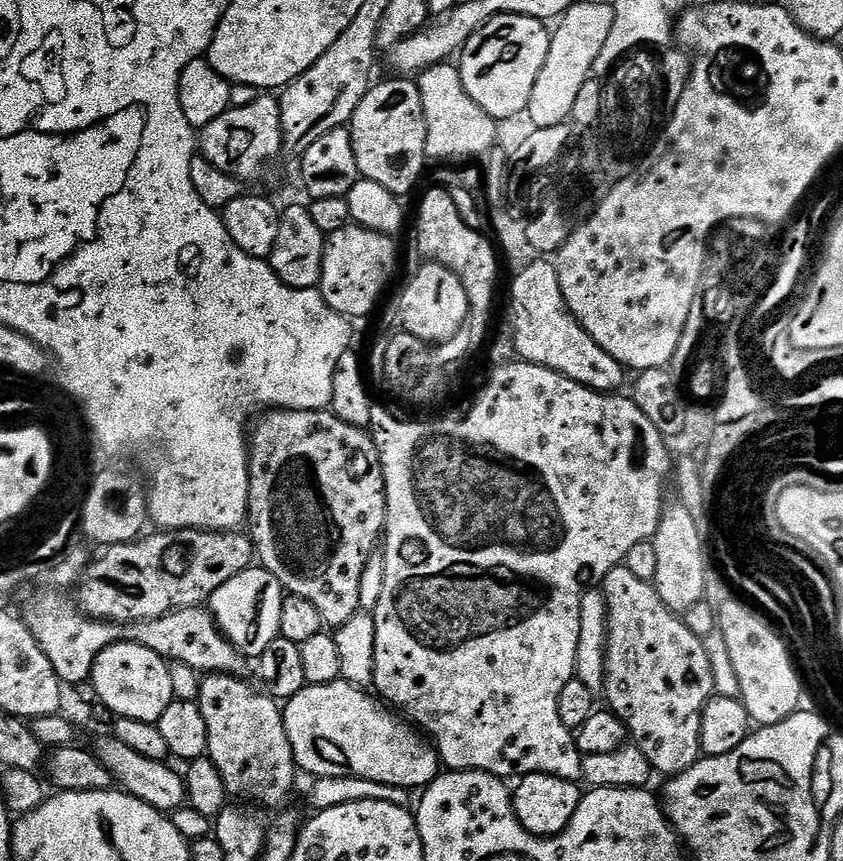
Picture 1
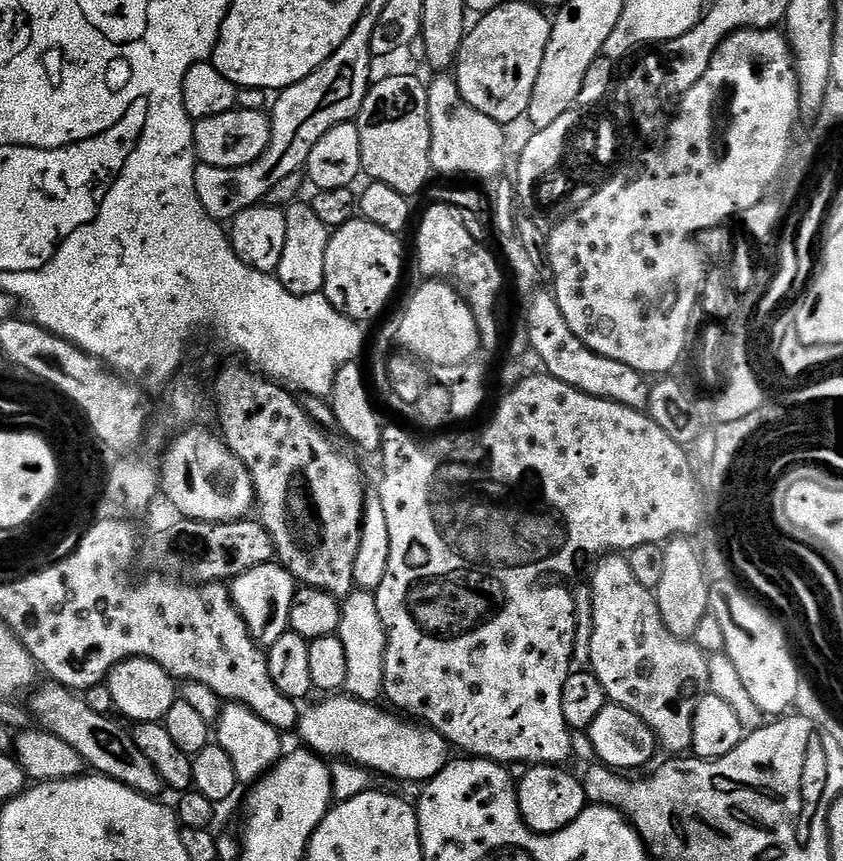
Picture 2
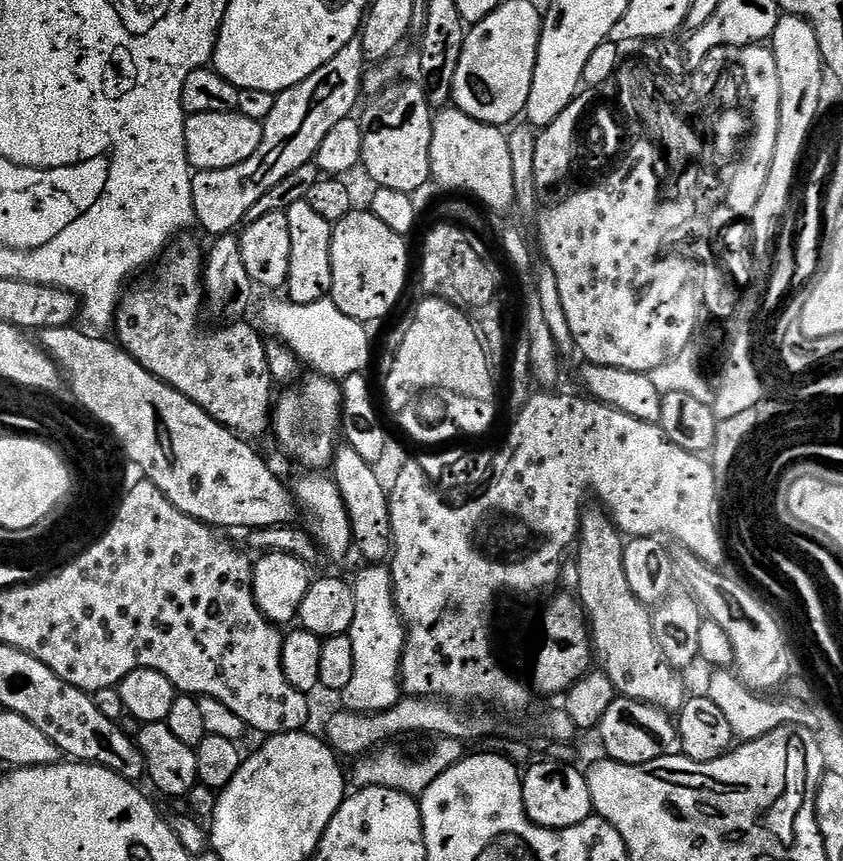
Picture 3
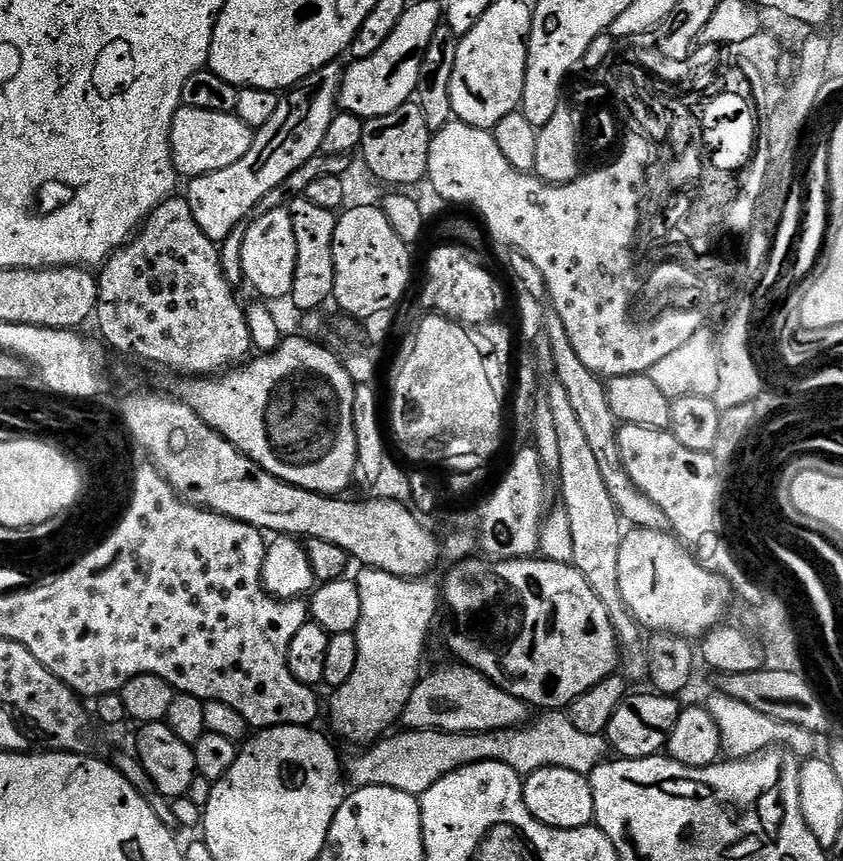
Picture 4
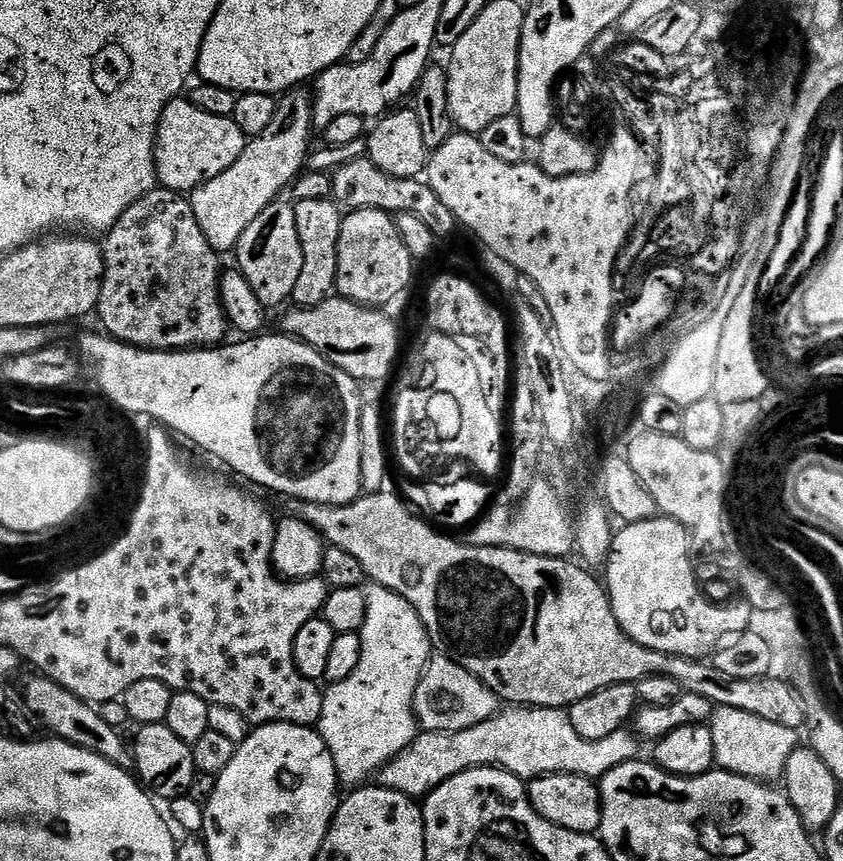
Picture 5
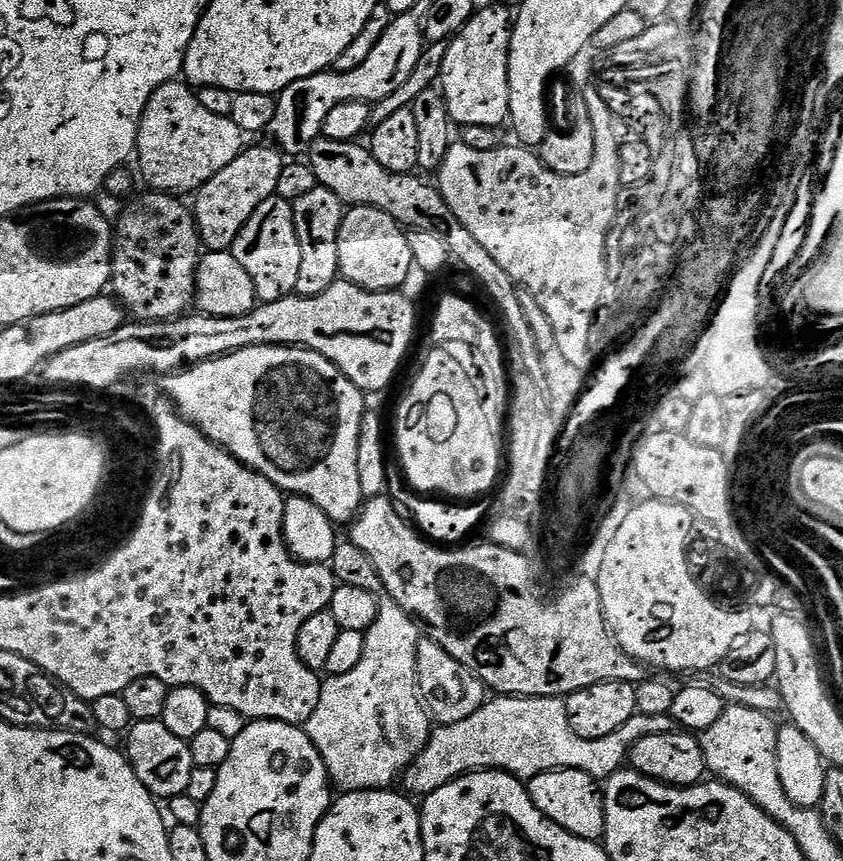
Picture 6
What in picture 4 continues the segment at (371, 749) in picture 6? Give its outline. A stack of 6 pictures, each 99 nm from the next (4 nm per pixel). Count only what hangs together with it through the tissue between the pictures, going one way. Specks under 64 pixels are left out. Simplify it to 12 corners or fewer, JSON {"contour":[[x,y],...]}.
{"contour":[[377,568],[332,728],[368,746],[401,719],[442,592]]}

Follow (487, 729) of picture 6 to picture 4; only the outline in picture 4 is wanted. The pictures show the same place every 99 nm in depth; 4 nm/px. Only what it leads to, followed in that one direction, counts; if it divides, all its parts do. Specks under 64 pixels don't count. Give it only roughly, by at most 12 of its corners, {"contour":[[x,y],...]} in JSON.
{"contour":[[560,710],[493,732],[400,730],[346,764],[353,789],[417,798],[502,762],[585,774],[610,752]]}

